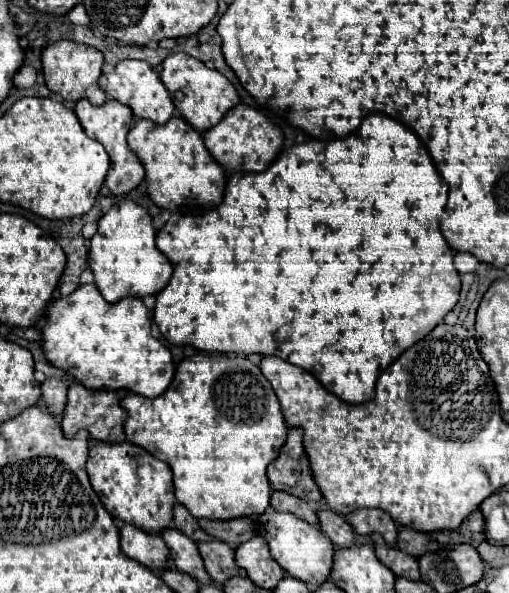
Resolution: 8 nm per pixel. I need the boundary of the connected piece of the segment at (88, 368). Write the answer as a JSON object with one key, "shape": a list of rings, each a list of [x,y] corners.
{"shape":[[[94,284],[78,286],[70,296],[56,298],[46,308],[42,350],[46,360],[74,376],[88,390],[130,390],[144,398],[164,394],[174,378],[170,350],[152,336],[150,314],[140,298],[108,304]]]}

